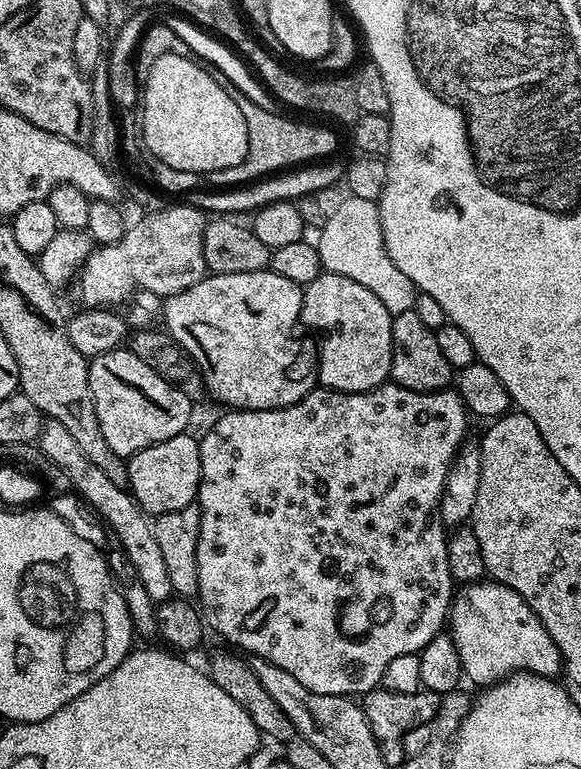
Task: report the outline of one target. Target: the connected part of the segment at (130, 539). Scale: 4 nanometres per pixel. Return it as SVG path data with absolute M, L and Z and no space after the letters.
M45 419L38 446L46 455L54 458L54 462L58 462L62 470L66 470L66 478L70 478L74 492L77 492L112 527L111 535L120 540L121 550L126 554L131 575L142 584L152 601L173 599L170 574L166 570L166 563L158 547L158 538L154 538L153 521L133 500L132 493L127 488L114 486L114 482L110 482L110 478L106 478L106 474L102 474L102 470L98 470L98 466L94 466L94 462L90 462L86 454L82 454L78 442L74 442L74 437L66 431L66 426L62 426L62 422Z

